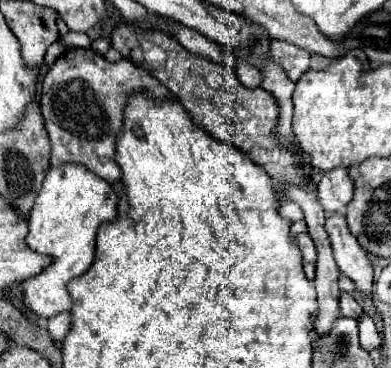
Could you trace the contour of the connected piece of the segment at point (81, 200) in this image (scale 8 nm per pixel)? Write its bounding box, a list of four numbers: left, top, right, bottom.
[22,164,118,318]

